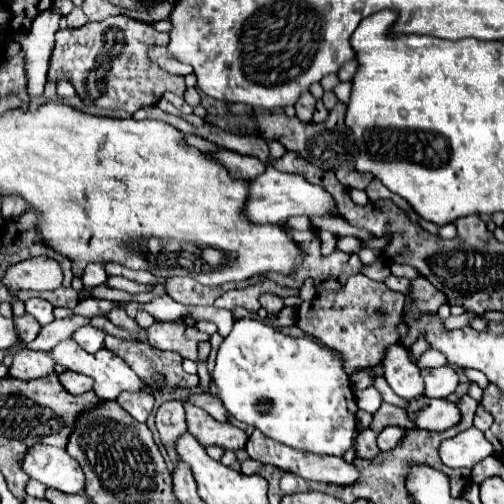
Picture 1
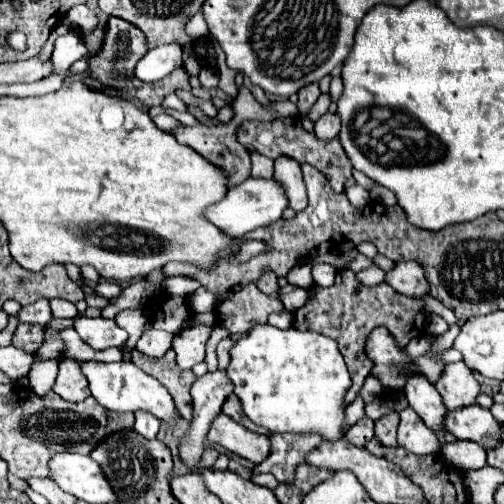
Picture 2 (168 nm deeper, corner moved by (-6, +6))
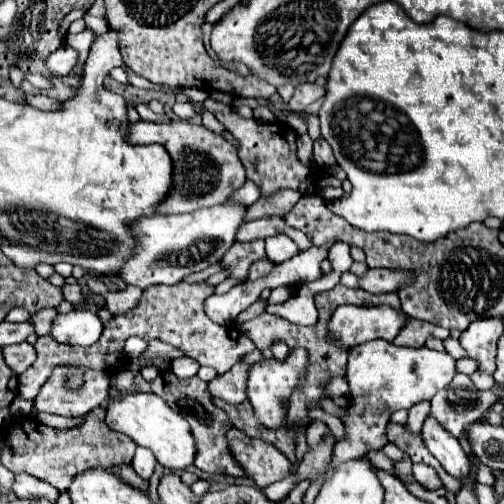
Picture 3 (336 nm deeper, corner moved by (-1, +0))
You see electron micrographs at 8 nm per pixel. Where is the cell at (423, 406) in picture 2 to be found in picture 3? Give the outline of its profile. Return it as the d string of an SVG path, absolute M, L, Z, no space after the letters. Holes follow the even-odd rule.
M427 416L423 422L421 438L427 446L427 450L441 462L441 466L455 478L463 478L469 474L469 462L467 454L461 448L459 440L453 438L433 416Z

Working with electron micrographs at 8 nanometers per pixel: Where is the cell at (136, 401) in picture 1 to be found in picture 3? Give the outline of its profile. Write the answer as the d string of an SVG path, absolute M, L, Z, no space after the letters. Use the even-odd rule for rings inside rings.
M137 446L137 452L135 452L135 456L133 456L133 468L135 468L135 472L137 472L141 478L149 480L151 474L153 474L153 468L155 468L153 452L151 452L149 448L145 448L145 446Z

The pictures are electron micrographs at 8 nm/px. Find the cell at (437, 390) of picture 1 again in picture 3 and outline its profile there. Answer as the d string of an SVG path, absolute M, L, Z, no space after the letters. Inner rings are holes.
M457 372L447 388L437 392L431 400L431 416L435 416L455 438L463 430L481 418L501 396L493 390L477 390L467 374Z

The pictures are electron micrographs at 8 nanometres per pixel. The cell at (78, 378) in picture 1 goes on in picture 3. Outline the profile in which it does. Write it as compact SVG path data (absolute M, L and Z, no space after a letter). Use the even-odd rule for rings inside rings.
M57 366L53 370L49 382L41 388L35 398L35 404L43 412L61 414L61 416L85 416L95 406L103 404L109 388L109 374L101 374L99 370L81 370L83 384L79 388L69 386L69 372L81 370L79 366Z

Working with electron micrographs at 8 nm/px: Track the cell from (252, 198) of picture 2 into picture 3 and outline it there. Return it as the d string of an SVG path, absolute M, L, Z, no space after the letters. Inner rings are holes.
M225 200L223 204L197 210L193 214L157 214L151 218L137 220L133 226L133 234L137 236L135 256L129 262L125 262L121 270L121 278L127 284L139 286L143 290L151 284L181 282L187 274L199 272L215 264L229 250L229 246L235 244L237 230L245 224L245 214L247 214L247 206ZM183 252L189 252L189 260L185 266L177 262L177 258ZM171 256L175 256L175 264L169 260Z

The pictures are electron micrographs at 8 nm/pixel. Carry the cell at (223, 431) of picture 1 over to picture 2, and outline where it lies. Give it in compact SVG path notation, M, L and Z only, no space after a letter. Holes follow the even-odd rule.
M220 414L208 432L208 440L224 446L228 452L238 454L254 464L260 464L270 454L270 440L262 434L254 434L236 420Z

